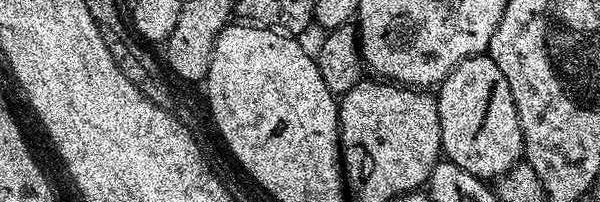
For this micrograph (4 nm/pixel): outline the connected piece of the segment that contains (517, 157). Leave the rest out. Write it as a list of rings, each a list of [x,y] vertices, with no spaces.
[[[476,54],[462,60],[440,83],[435,100],[440,117],[440,149],[447,161],[458,164],[458,168],[470,172],[475,178],[495,180],[514,169],[516,163],[523,159],[524,137],[522,124],[518,120],[518,108],[514,104],[514,92],[510,92],[506,76],[502,76],[498,64],[494,64],[492,58]]]

